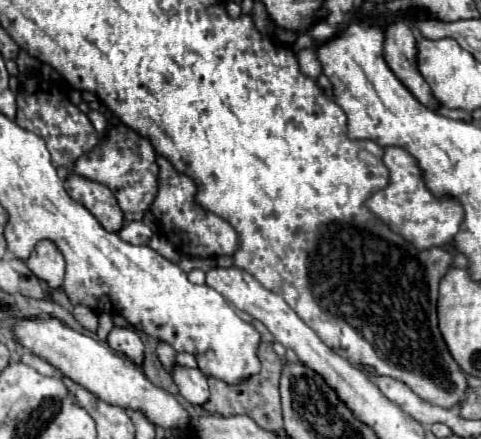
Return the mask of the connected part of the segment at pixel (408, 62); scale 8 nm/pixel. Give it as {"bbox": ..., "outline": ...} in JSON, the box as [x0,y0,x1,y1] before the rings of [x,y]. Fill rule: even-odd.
{"bbox":[385,20,441,110],"outline":[[[395,20],[387,28],[385,60],[395,76],[411,90],[411,94],[427,108],[435,110],[441,102],[433,96],[429,84],[417,70],[417,38],[403,20]]]}

